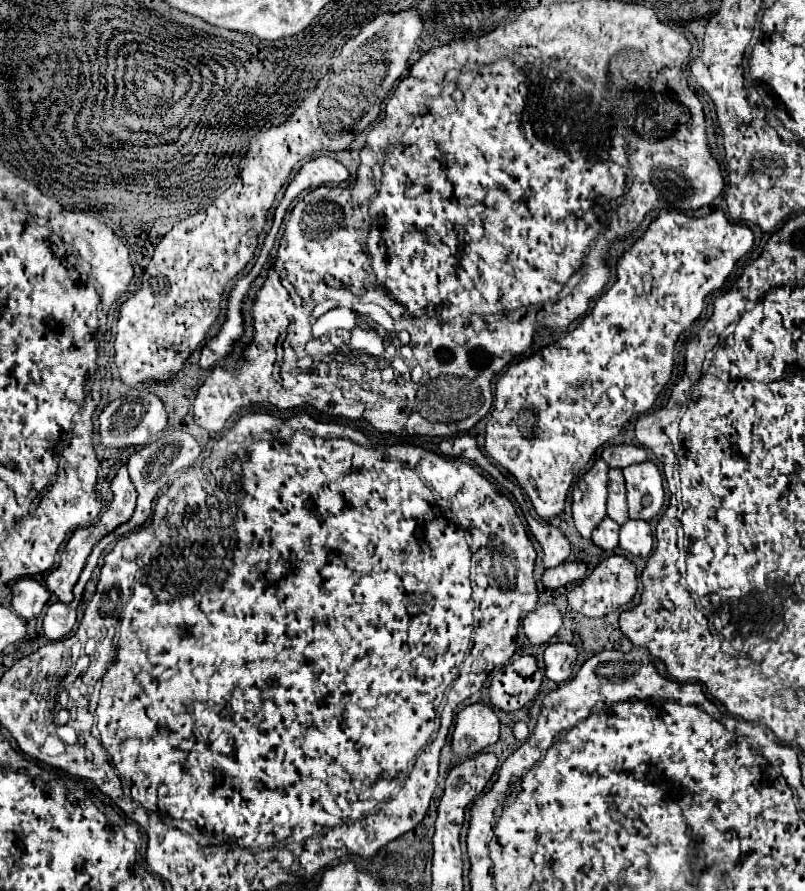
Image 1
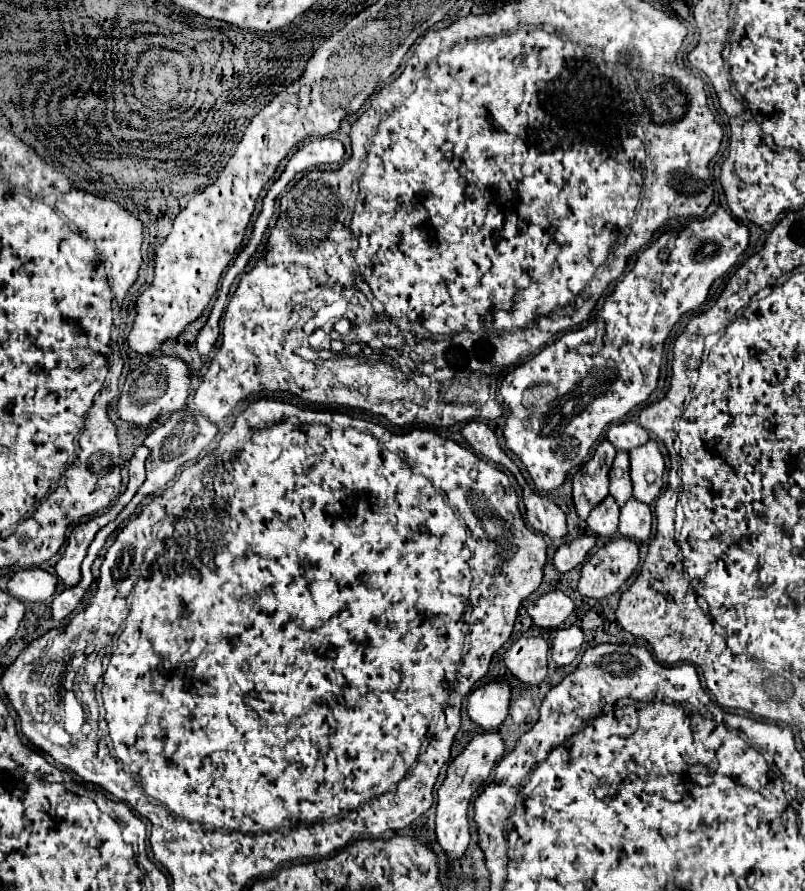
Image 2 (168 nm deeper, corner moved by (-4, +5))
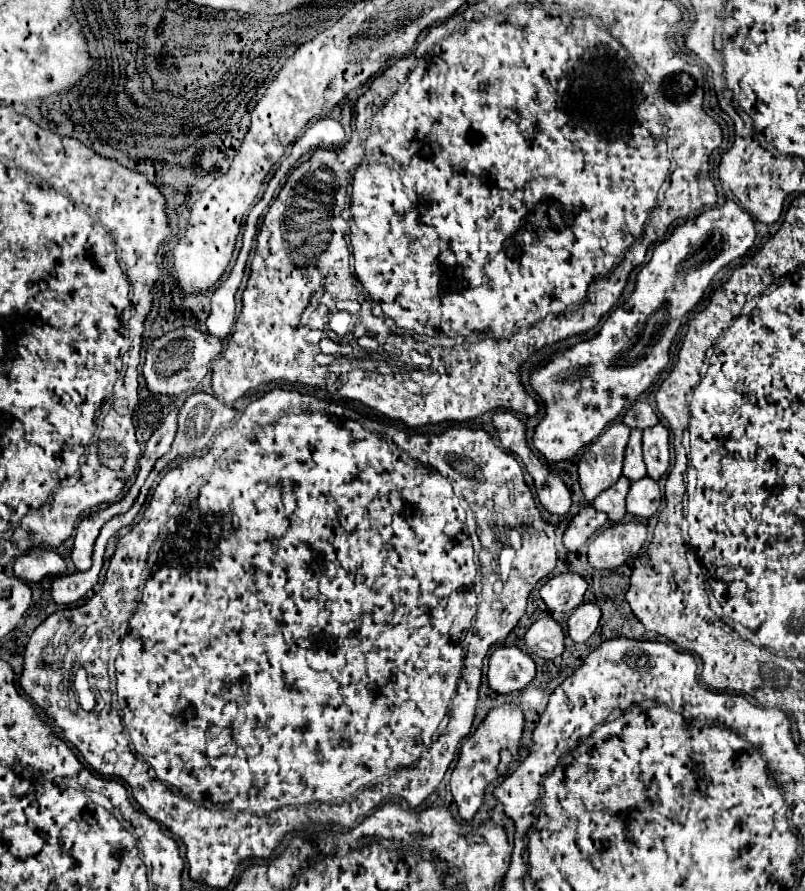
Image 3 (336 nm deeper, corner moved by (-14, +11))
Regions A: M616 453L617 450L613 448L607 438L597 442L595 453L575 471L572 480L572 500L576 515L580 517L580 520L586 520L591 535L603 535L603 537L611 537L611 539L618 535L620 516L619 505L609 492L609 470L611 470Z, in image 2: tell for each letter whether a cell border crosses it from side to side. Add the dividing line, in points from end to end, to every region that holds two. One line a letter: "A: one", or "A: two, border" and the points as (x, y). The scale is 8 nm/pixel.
A: two, border (609, 493), (588, 514), (586, 520)

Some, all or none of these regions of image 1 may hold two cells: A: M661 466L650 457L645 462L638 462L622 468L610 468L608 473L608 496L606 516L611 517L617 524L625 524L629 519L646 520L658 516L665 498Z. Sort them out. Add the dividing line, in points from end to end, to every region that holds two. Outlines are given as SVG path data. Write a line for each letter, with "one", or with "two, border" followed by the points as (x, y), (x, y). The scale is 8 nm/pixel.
A: two, border (622, 469), (625, 494), (629, 518)

